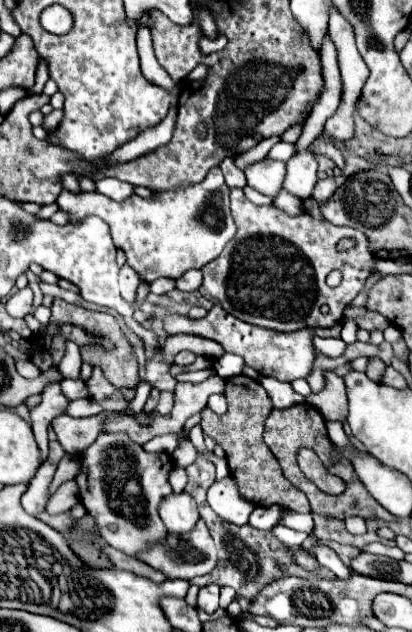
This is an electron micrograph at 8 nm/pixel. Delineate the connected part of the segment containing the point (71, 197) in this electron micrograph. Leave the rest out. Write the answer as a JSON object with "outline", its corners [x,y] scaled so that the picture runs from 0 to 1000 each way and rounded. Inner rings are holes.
{"outline":[[[512,266],[502,282],[483,291],[434,297],[434,301],[405,301],[405,304],[381,304],[376,313],[342,313],[333,307],[318,307],[299,320],[279,320],[240,304],[167,304],[153,301],[138,313],[138,323],[148,332],[172,339],[172,351],[192,351],[197,345],[231,339],[250,345],[265,361],[274,383],[289,396],[303,399],[308,418],[323,421],[347,446],[371,446],[381,440],[434,440],[464,424],[493,424],[502,415],[527,408],[546,386],[570,373],[570,351],[556,332],[556,297],[541,285],[541,275],[532,266]]]}

